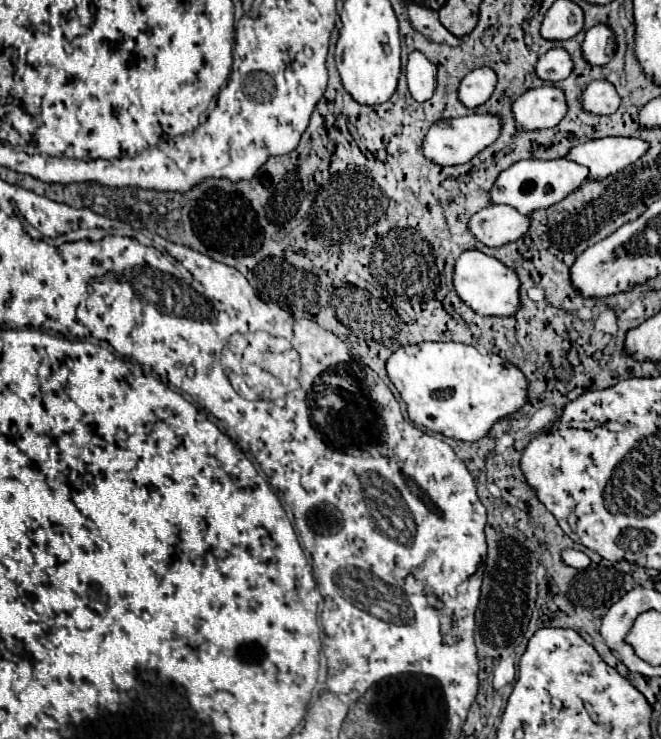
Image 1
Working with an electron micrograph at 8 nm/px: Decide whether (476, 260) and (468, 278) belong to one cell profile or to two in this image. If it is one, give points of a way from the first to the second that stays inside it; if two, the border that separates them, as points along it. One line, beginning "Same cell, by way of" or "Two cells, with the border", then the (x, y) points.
Same cell, by way of (474, 269)

